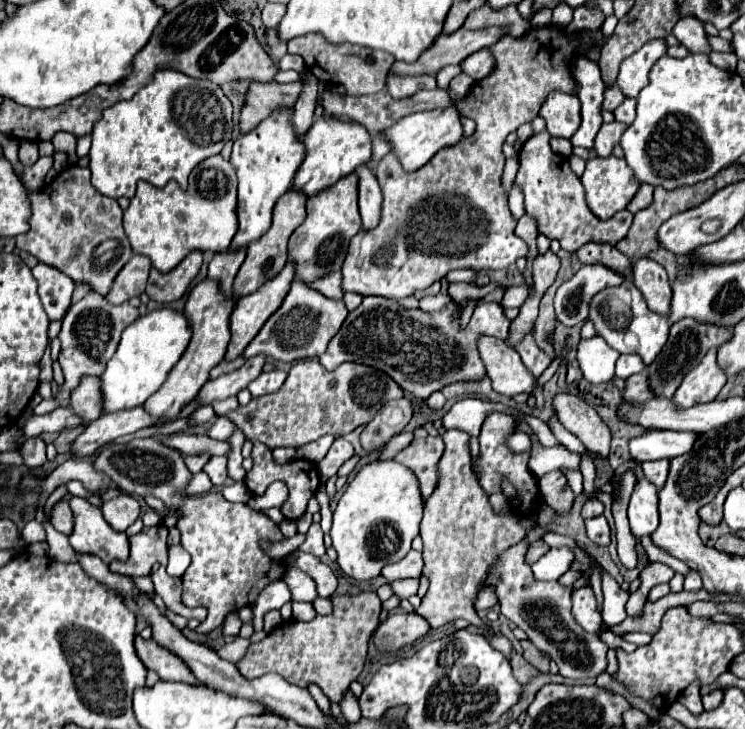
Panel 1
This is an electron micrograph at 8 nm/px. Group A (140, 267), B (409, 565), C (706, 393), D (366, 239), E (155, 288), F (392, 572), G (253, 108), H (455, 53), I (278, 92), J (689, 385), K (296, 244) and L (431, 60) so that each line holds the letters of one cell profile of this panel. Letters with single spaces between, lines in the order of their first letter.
A
B F
C J
D
E
G I
H L
K

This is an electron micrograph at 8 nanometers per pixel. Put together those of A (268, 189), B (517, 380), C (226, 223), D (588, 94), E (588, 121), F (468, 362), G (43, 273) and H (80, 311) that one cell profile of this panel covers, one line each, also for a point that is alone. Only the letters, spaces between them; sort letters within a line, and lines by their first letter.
A
B
C
D E
F
G
H

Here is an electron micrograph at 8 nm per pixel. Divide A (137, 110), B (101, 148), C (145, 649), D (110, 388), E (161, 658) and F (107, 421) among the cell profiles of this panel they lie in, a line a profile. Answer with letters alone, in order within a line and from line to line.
A B
C E
D
F

